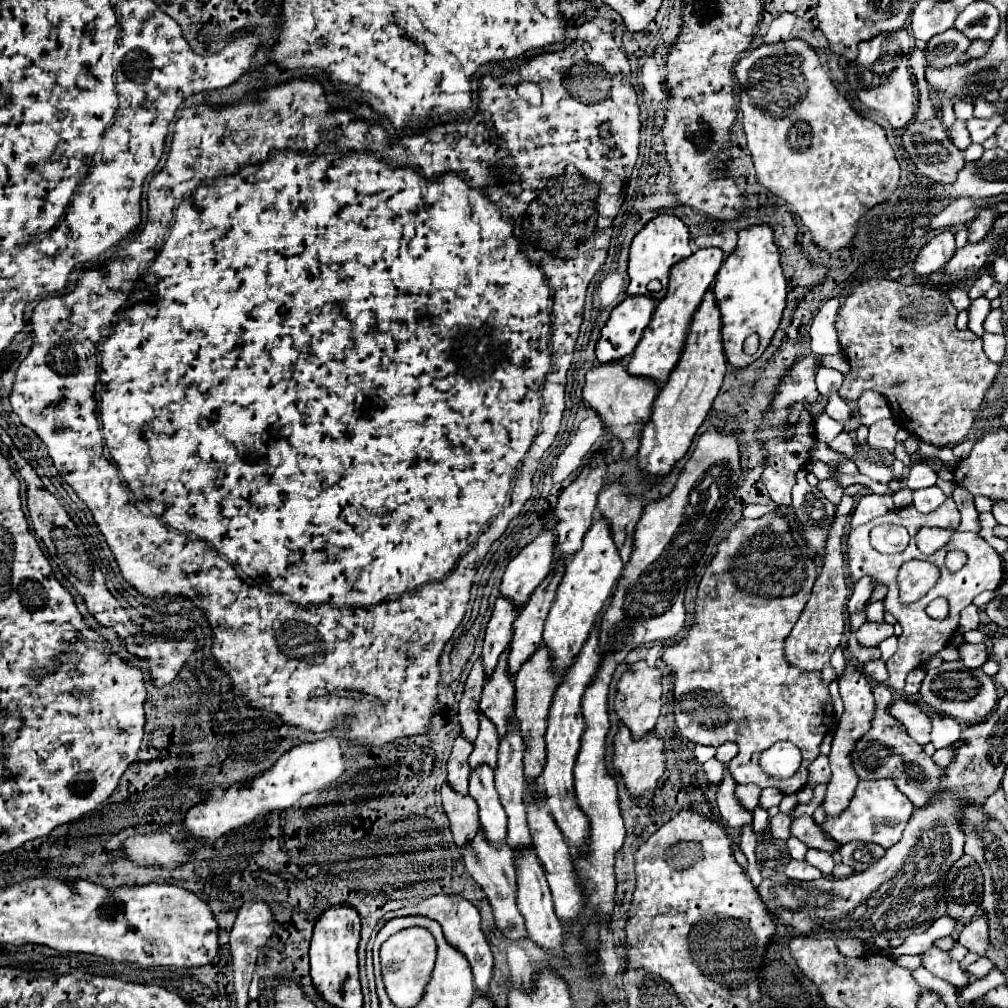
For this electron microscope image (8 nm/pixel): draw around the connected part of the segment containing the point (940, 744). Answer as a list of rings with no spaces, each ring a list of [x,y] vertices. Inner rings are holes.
[[[935,714],[931,718],[931,724],[933,724],[931,742],[933,742],[935,748],[947,748],[947,746],[953,746],[961,740],[961,730],[963,728],[955,718]]]

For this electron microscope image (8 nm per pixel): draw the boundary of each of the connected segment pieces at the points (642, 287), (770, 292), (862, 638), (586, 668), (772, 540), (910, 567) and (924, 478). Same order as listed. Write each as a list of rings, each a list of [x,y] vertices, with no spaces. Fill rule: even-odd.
[[[659,214],[655,216],[635,238],[631,244],[631,254],[629,254],[629,288],[627,294],[629,296],[649,296],[653,300],[661,300],[665,296],[667,290],[667,280],[669,280],[669,270],[673,264],[677,264],[679,260],[685,260],[687,256],[691,256],[693,250],[689,246],[689,230],[687,226],[669,214]],[[651,280],[659,280],[661,282],[661,292],[649,292],[647,284]]]
[[[751,226],[739,232],[737,248],[721,264],[713,286],[715,302],[721,312],[721,338],[727,362],[733,368],[745,368],[753,364],[769,346],[775,330],[779,328],[781,314],[787,298],[787,280],[781,272],[779,250],[773,244],[773,230],[769,226]],[[749,334],[759,334],[761,348],[755,356],[743,352],[743,342]]]
[[[865,622],[856,631],[856,636],[859,643],[867,647],[879,646],[883,640],[893,636],[894,628],[887,622]]]
[[[593,630],[589,640],[585,642],[583,650],[575,658],[575,664],[567,670],[561,686],[557,688],[557,692],[553,696],[547,734],[545,734],[547,764],[541,774],[545,802],[547,802],[547,808],[555,820],[555,824],[559,826],[563,836],[567,838],[569,846],[573,846],[575,850],[579,850],[579,846],[583,846],[583,842],[587,842],[587,834],[589,834],[587,814],[583,814],[583,810],[579,810],[579,806],[575,802],[575,790],[573,790],[573,766],[577,760],[581,734],[585,730],[585,720],[581,714],[581,698],[587,688],[587,682],[591,682],[597,668],[599,668],[599,638],[597,638],[597,630]]]
[[[779,512],[755,520],[741,518],[719,544],[717,556],[699,582],[695,622],[689,634],[663,652],[663,662],[675,672],[675,722],[681,736],[695,744],[709,746],[721,746],[727,740],[735,742],[739,754],[731,760],[729,772],[737,784],[757,784],[761,788],[777,786],[781,792],[799,792],[807,784],[807,766],[819,756],[819,746],[831,728],[833,700],[829,688],[823,684],[823,674],[799,674],[783,652],[783,642],[803,612],[815,578],[815,560],[803,548],[795,546],[787,518]],[[779,740],[799,744],[803,754],[801,768],[787,780],[775,780],[759,766],[759,754]]]
[[[909,560],[899,570],[899,590],[901,602],[915,602],[923,598],[929,588],[937,582],[939,568],[925,560]]]
[[[917,462],[911,472],[909,472],[909,478],[905,480],[905,486],[911,488],[911,490],[917,490],[917,488],[927,488],[927,486],[933,486],[937,482],[937,472],[933,468],[933,464],[927,464],[927,462]]]

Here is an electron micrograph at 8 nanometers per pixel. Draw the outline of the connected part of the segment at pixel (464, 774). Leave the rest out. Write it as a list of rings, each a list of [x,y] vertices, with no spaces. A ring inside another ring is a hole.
[[[459,736],[455,740],[455,746],[453,746],[453,752],[449,756],[449,764],[447,764],[447,784],[459,792],[459,794],[467,794],[467,784],[469,784],[469,774],[471,774],[471,768],[469,768],[469,754],[473,750],[473,744],[467,742],[463,736]]]

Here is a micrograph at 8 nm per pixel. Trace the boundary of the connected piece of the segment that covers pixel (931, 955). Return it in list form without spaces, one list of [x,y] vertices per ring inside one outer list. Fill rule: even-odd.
[[[935,946],[929,948],[925,954],[921,954],[921,960],[923,960],[923,966],[931,974],[947,980],[953,986],[963,986],[967,982],[967,974],[961,970],[959,962],[951,960],[947,952],[943,952],[943,950],[935,948]]]

